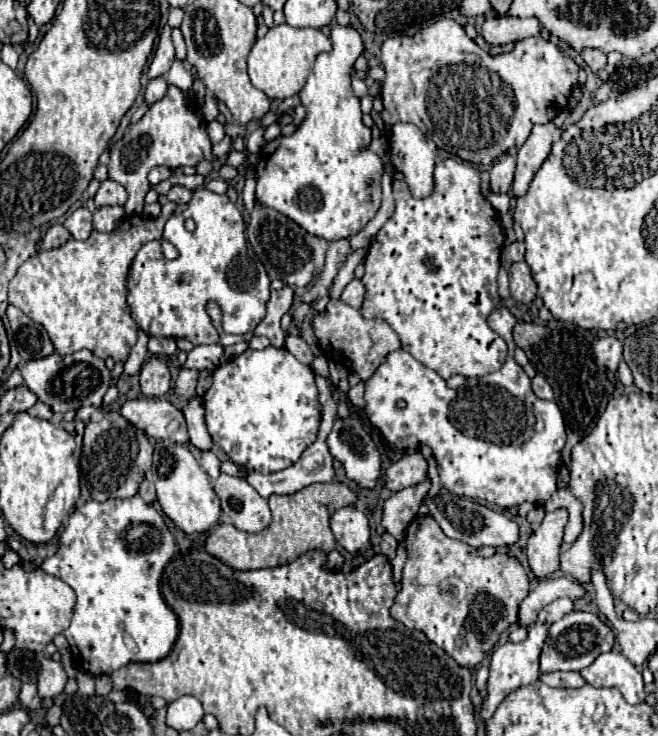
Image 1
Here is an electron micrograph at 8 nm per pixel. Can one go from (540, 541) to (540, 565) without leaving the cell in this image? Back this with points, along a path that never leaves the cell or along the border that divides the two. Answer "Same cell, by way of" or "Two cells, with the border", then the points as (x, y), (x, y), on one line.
Same cell, by way of (541, 553)

